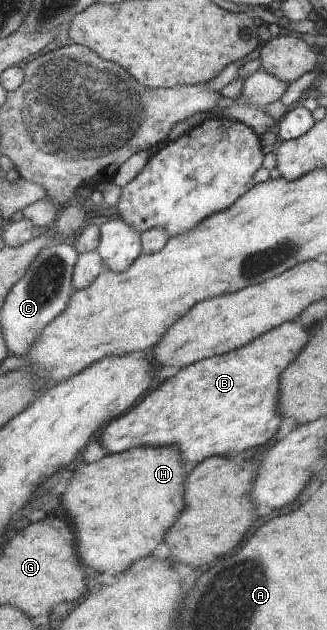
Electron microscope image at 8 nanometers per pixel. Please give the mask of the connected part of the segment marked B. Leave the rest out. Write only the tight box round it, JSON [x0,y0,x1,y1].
[99,320,310,467]

